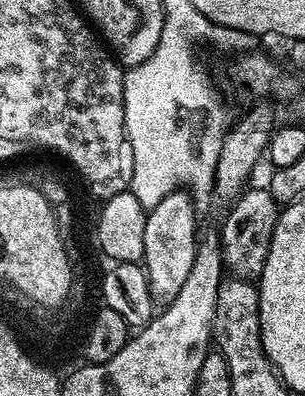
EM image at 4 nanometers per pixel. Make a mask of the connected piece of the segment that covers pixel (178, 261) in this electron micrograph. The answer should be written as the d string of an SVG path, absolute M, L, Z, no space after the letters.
M178 190L167 194L154 208L145 213L143 226L143 267L149 279L154 301L169 305L183 287L195 262L199 227L194 197L188 191Z

